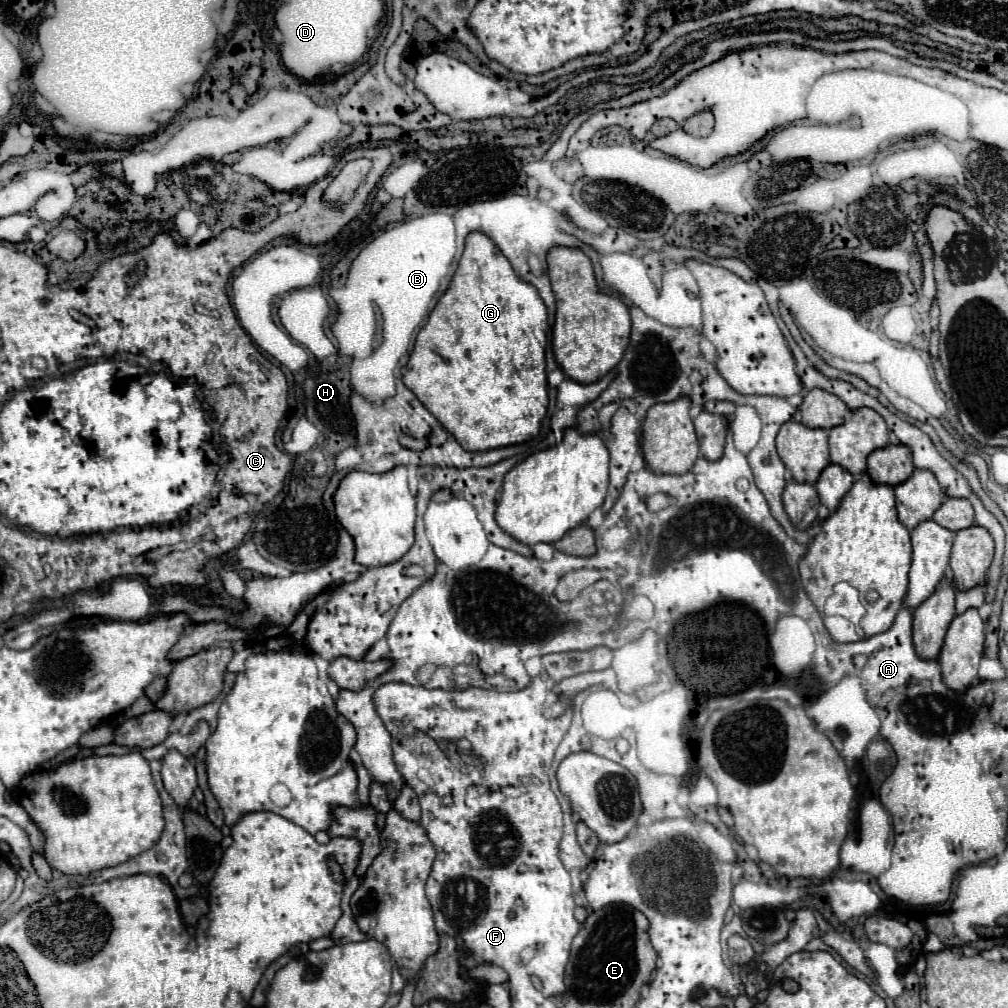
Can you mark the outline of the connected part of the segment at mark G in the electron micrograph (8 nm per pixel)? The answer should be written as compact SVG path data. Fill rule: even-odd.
M472 231L448 291L440 297L426 325L420 329L414 351L402 367L404 385L420 403L466 447L466 451L488 451L532 439L548 407L546 381L546 305L538 289L516 275L510 261L494 247L488 235Z

